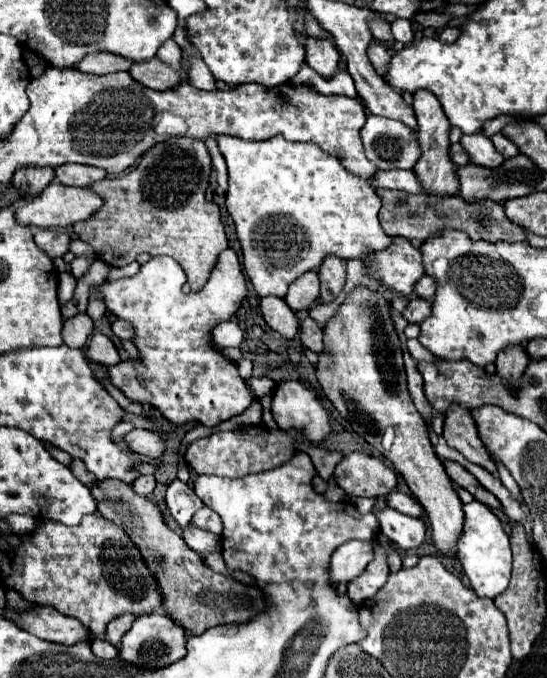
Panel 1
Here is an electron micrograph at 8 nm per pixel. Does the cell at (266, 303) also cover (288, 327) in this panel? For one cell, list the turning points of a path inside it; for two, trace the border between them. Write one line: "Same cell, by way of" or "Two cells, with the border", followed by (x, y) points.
Same cell, by way of (283, 311)

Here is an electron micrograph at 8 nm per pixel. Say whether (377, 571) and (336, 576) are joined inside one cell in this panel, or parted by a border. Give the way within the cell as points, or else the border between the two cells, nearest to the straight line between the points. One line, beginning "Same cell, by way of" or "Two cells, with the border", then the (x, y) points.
Two cells, with the border (348, 584), (353, 582), (355, 577), (361, 575), (367, 568), (367, 565), (375, 558), (375, 543)

